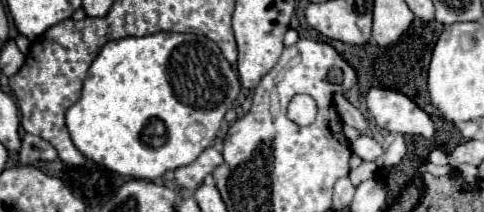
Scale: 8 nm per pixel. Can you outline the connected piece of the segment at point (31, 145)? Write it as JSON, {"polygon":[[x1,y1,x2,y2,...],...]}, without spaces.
{"polygon":[[31,134,23,136,23,144,19,150,19,164,31,164,35,160,53,162,55,158,57,158,57,150,49,142]]}

